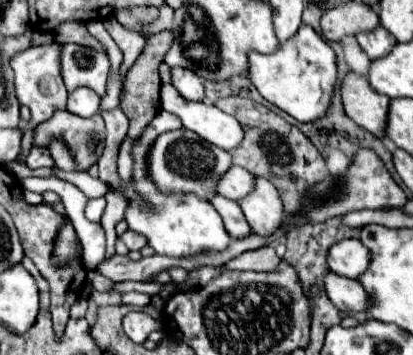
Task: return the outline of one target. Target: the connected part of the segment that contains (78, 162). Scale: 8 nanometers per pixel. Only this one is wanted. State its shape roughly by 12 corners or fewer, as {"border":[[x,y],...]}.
{"border":[[55,111],[35,129],[33,143],[69,147],[77,171],[103,155],[101,115],[85,119]]}

